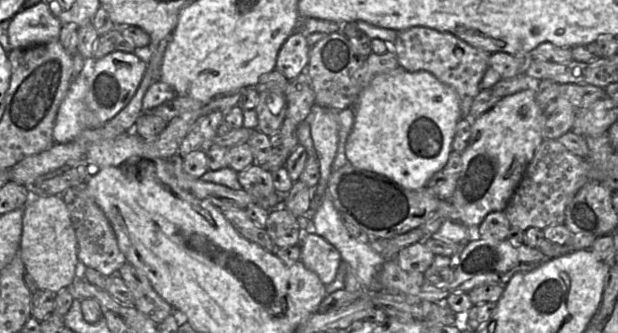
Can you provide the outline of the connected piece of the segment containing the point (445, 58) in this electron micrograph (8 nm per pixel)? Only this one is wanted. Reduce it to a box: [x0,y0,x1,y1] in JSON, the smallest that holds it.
[389,26,490,118]

